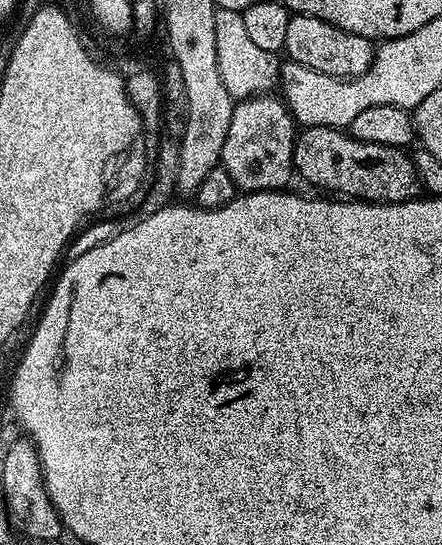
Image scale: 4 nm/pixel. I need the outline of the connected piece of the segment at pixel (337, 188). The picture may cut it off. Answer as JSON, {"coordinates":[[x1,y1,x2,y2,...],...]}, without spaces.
{"coordinates":[[310,126,301,129,296,136,296,147,292,153,292,164,297,175,300,174,312,186,321,186,321,191,336,196,347,196,352,200,366,202,411,202,421,197,420,177,412,163,411,153,407,149,386,144,370,144,358,140,350,132,335,126]]}

